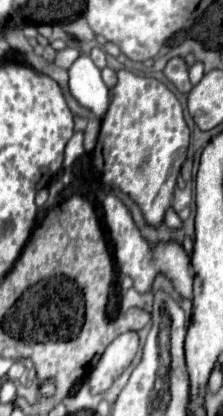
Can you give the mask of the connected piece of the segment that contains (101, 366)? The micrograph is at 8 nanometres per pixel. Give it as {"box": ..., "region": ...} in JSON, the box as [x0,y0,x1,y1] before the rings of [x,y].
{"box":[88,332,138,394],"region":[[[136,332],[120,334],[102,354],[98,364],[88,374],[88,386],[92,394],[104,392],[118,376],[120,372],[132,362],[134,354],[138,350],[138,336]]]}

